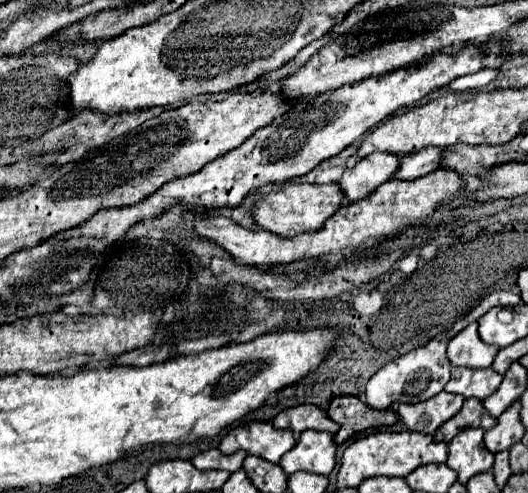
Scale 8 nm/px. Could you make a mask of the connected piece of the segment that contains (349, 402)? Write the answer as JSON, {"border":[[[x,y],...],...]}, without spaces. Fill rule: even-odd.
{"border":[[[342,395],[330,401],[328,417],[340,425],[340,431],[334,435],[334,441],[340,445],[354,433],[360,433],[364,429],[378,429],[386,425],[394,425],[398,421],[398,413],[392,409],[374,411],[366,403],[362,403],[358,397]]]}

